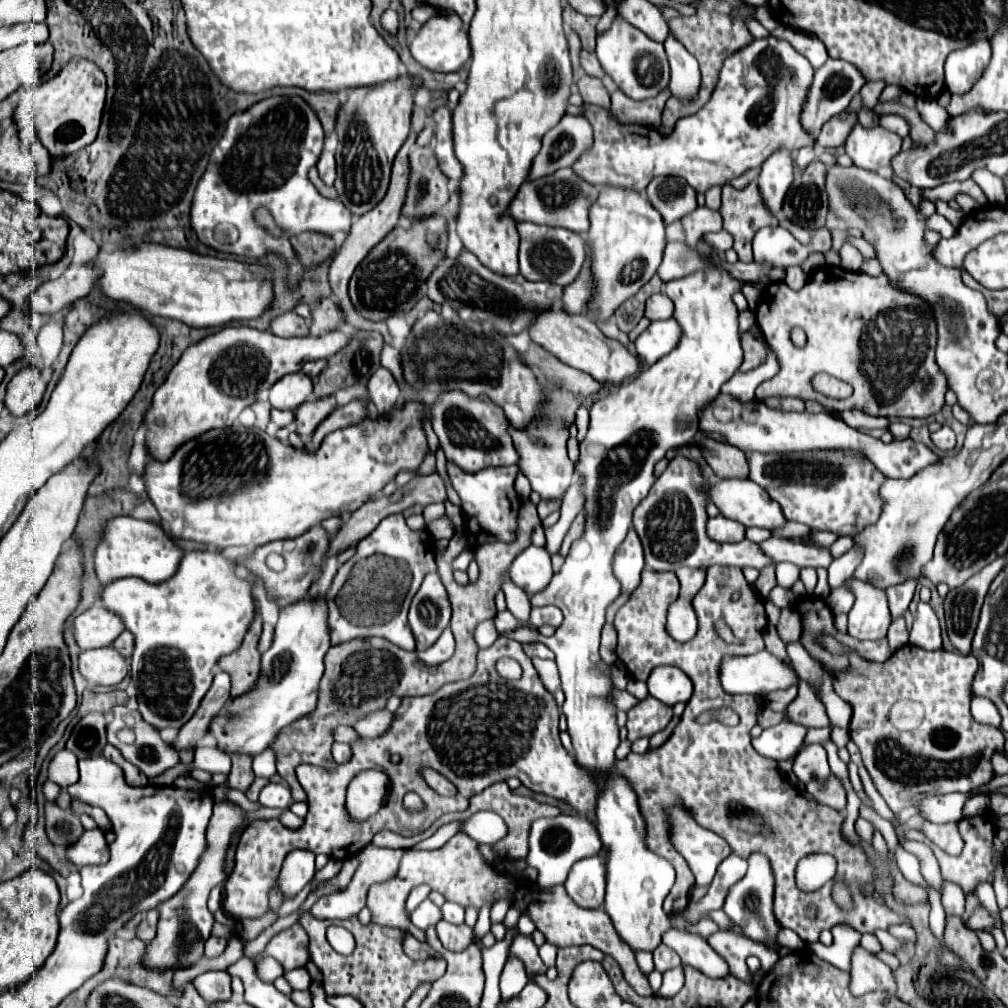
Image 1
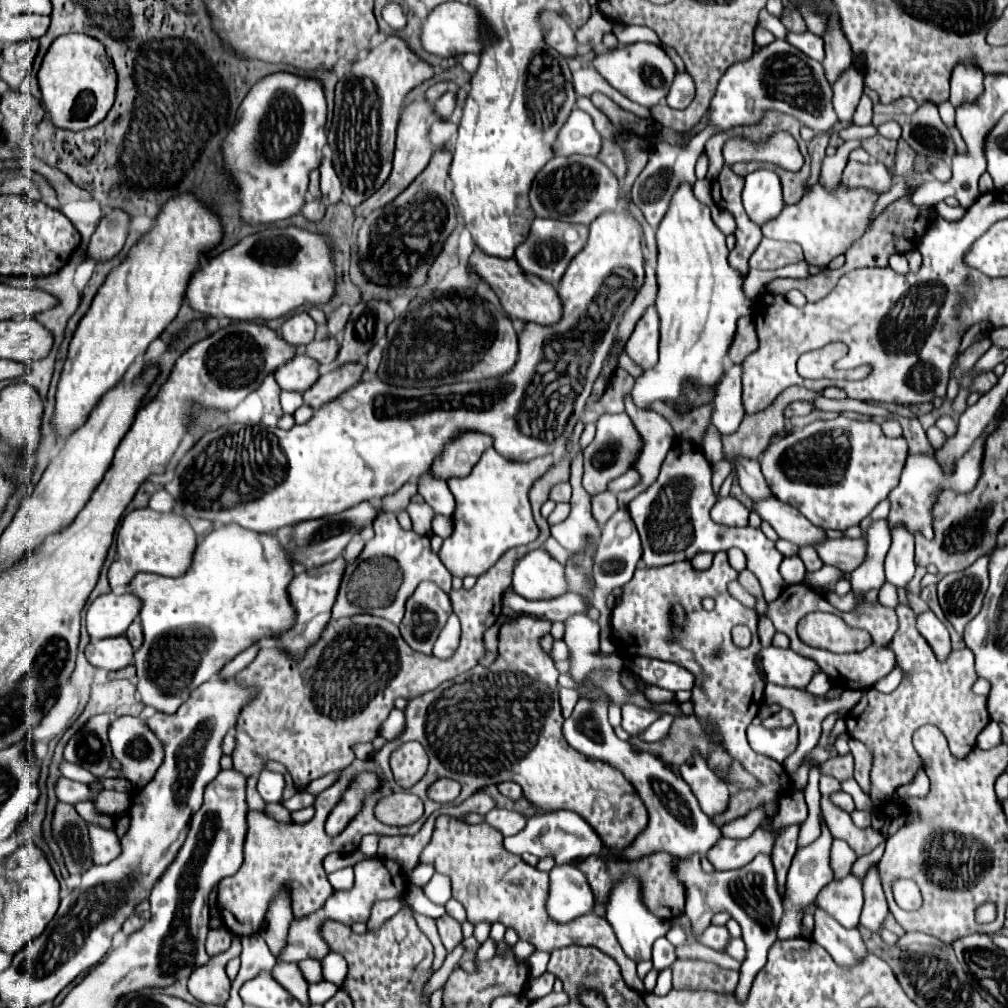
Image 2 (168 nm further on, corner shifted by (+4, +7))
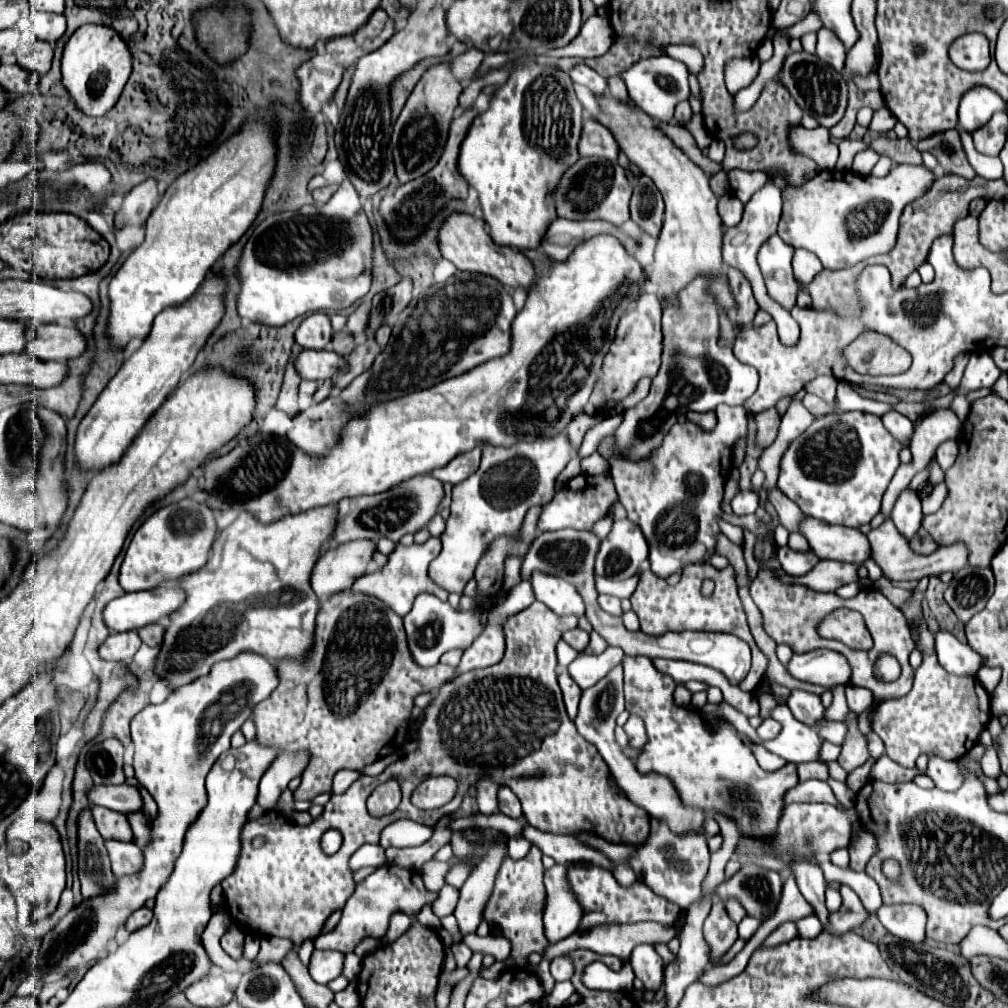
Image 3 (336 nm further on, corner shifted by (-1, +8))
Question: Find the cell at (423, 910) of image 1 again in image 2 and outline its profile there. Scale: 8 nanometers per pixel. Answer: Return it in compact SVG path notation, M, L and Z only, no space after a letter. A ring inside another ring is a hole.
M410 886L406 892L406 902L414 912L420 912L424 916L430 918L440 918L444 914L444 906L434 904L432 900L428 900L428 896L422 892L422 888L418 886Z

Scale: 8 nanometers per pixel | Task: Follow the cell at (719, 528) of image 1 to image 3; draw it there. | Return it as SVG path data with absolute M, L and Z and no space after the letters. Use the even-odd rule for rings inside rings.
M739 491L733 501L731 501L731 507L737 515L749 515L749 513L755 513L757 507L759 507L759 495L755 491Z

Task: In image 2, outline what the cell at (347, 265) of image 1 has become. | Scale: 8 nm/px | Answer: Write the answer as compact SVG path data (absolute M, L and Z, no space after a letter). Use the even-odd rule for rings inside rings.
M416 100L402 110L400 124L398 124L398 138L396 138L392 174L376 194L372 194L366 202L362 202L362 206L358 206L354 210L356 216L362 216L366 212L372 212L372 210L378 210L378 208L384 208L386 204L390 204L390 200L394 200L400 192L404 192L414 182L414 178L428 166L432 152L434 152L434 148L428 140L428 120L432 120L432 116L434 116L434 106L428 104L426 100Z

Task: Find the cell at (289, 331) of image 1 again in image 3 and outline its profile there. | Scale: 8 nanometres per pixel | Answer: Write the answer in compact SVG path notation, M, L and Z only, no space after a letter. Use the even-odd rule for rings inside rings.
M313 313L295 331L295 341L303 349L325 349L333 337L331 321L325 313Z

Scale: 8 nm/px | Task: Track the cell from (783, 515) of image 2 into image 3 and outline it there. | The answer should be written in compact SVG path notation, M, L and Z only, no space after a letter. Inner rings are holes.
M805 517L801 523L801 533L807 537L809 547L819 559L835 559L855 565L869 559L867 535L859 529L827 525L813 517Z

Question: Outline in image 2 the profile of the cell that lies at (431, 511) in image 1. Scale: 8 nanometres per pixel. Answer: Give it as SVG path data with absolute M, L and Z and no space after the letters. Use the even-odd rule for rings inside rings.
M422 502L422 504L410 504L406 510L408 510L410 518L412 518L414 530L418 534L422 534L422 536L432 536L432 518L436 516L434 510L426 502Z

